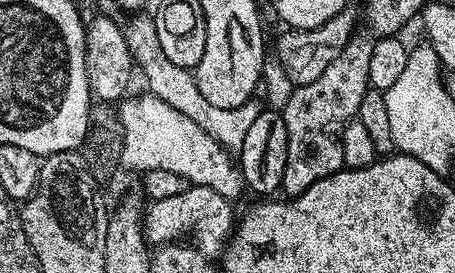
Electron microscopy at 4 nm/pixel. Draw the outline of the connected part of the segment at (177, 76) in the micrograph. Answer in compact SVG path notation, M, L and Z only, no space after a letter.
M138 16L130 25L127 23L124 28L128 50L132 54L137 71L146 79L146 84L150 87L147 88L149 95L160 98L160 102L168 102L168 106L172 106L172 110L180 110L180 114L192 118L192 122L196 122L196 126L200 126L200 130L204 130L204 134L212 134L212 138L216 138L216 142L220 142L222 148L242 149L248 130L258 117L259 105L256 106L257 103L251 102L235 108L212 106L212 102L208 102L208 98L204 98L204 94L200 94L194 81L193 71L180 66L172 66L172 62L168 62L163 48L160 47L160 37L156 34L158 27L155 17L153 20L150 16Z

